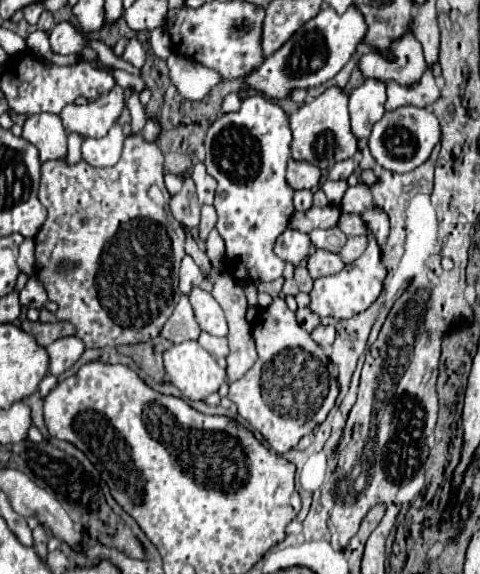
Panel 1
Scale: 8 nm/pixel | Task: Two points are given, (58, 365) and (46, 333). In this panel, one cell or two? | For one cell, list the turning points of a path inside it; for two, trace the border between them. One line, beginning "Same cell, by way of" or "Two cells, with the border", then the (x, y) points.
Two cells, with the border (46, 349), (50, 344), (52, 344), (52, 342), (55, 342), (56, 340), (61, 340), (62, 338), (67, 338), (68, 336), (77, 335)

